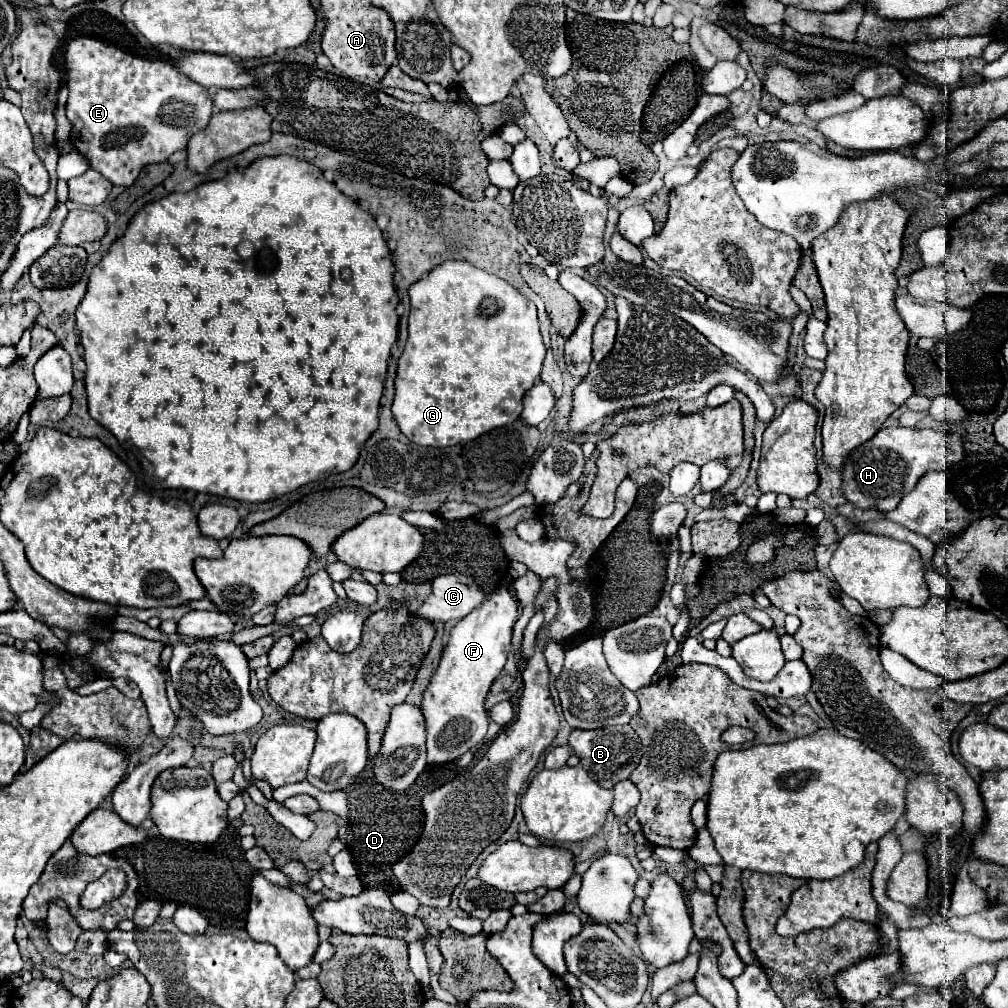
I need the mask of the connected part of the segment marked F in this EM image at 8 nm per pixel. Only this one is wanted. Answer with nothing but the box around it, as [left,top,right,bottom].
[420,586,518,764]

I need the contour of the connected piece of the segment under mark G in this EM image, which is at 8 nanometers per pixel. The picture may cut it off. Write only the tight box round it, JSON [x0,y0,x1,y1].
[392,260,544,448]

